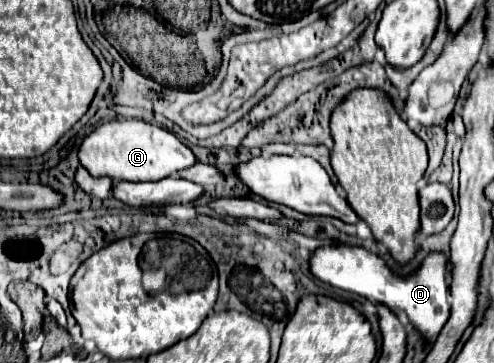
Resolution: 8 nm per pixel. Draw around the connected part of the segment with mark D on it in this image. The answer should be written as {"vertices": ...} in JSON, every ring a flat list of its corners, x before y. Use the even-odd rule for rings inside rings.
{"vertices":[[347,244,319,248,315,256,309,258,309,264,313,276,317,276,321,282,359,294,371,302,383,304,393,312,403,312,407,316,407,322,419,332,425,344,433,344,441,334,443,326,447,324,447,320,451,318,445,252,439,250,429,252,429,256,419,264,419,268,407,276,393,274,381,256,365,248,347,246]]}

